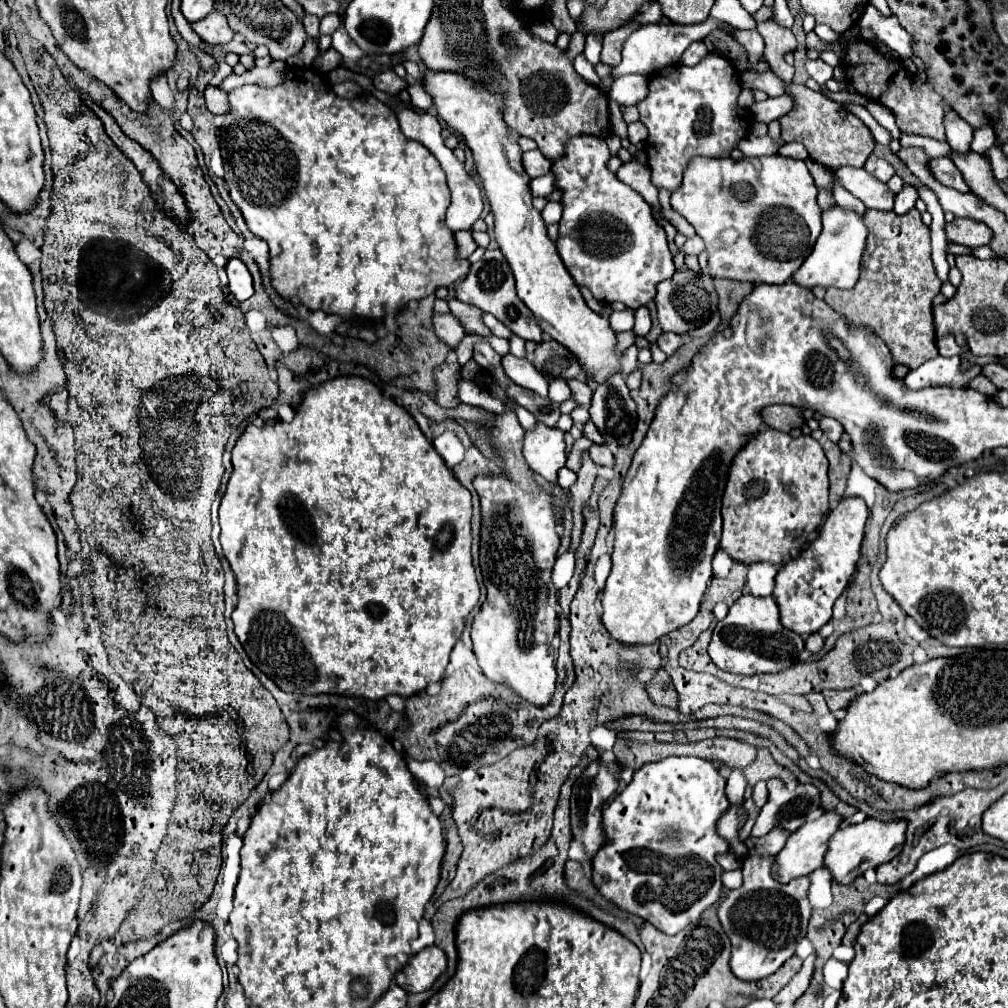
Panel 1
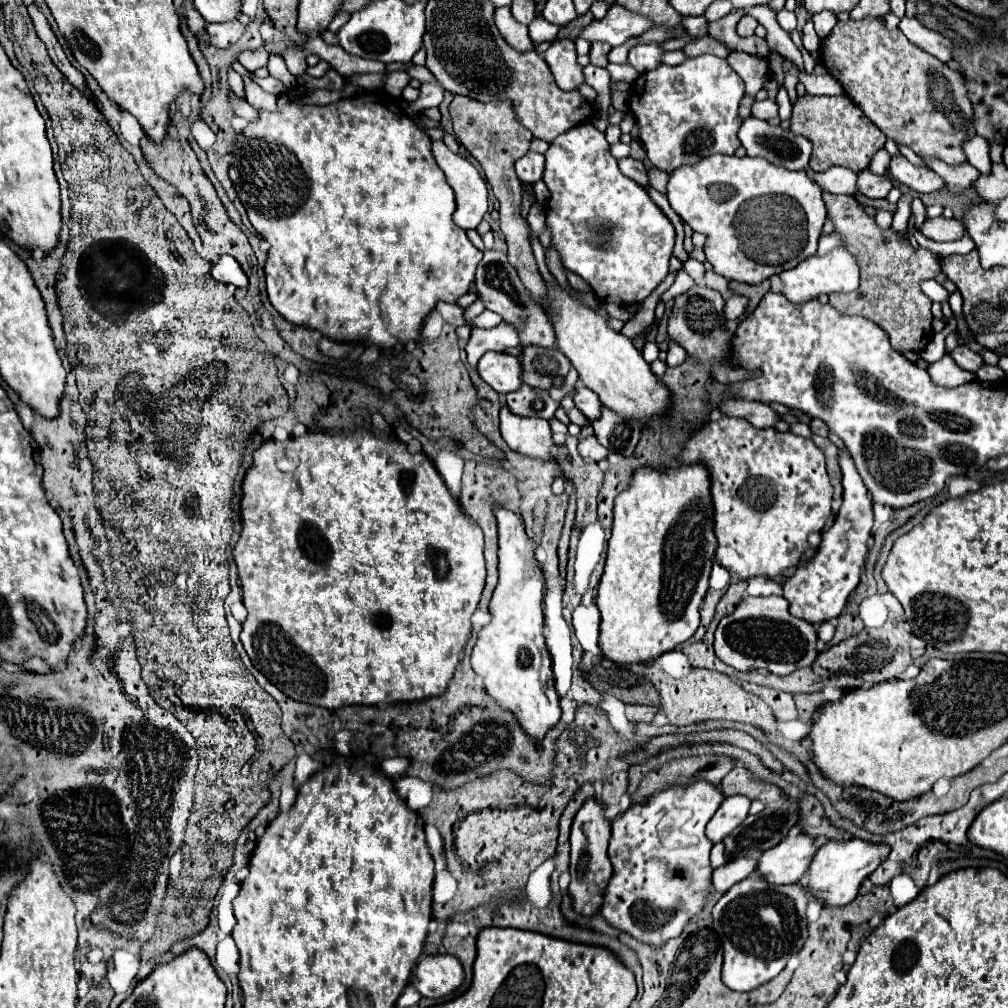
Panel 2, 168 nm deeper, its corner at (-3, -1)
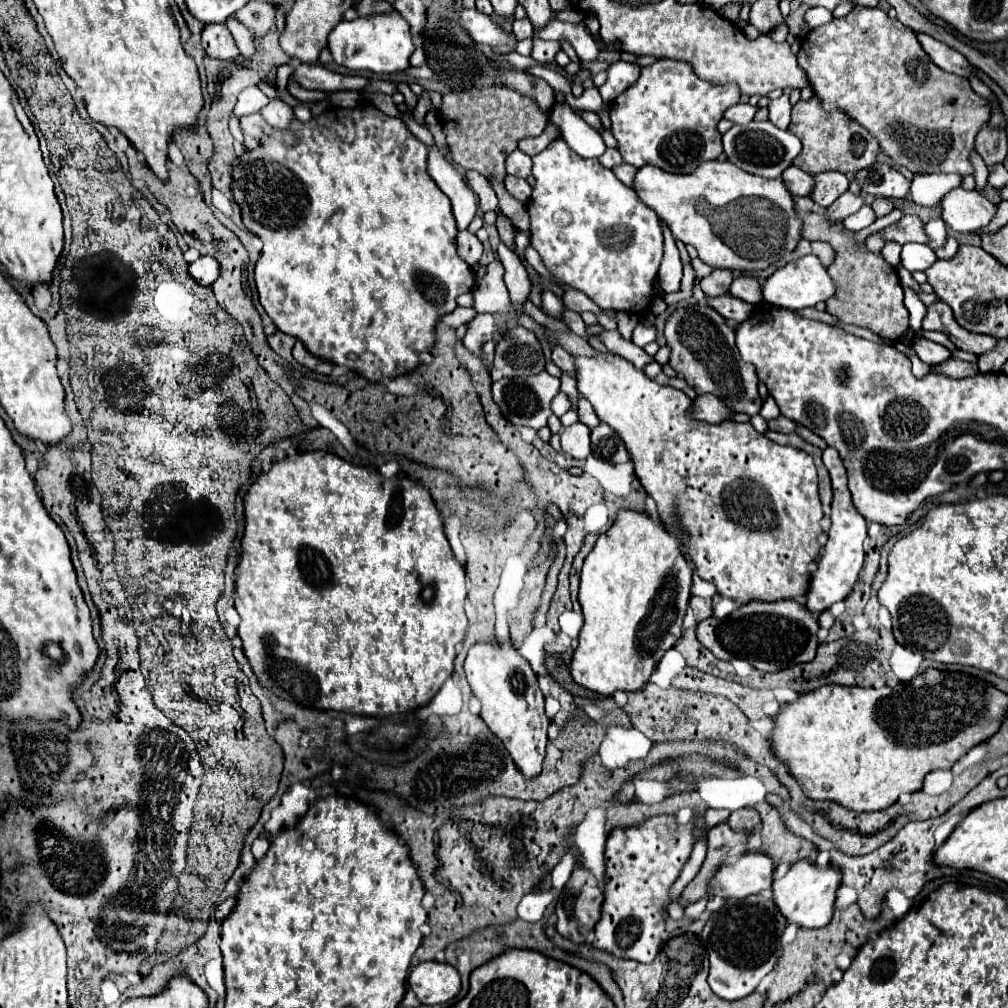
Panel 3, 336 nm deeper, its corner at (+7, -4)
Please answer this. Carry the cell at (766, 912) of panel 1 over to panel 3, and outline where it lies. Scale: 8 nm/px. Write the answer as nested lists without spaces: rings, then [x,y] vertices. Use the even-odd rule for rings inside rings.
[[[748,896],[744,900],[724,900],[720,910],[710,914],[702,930],[702,942],[710,958],[708,984],[712,992],[724,1000],[740,1000],[752,994],[760,980],[776,966],[786,926],[788,922],[772,898]]]

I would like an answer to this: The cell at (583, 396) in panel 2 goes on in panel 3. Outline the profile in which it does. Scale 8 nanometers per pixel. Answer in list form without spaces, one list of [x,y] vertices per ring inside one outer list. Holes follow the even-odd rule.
[[[578,400],[578,420],[582,422],[582,424],[586,424],[588,428],[596,428],[598,426],[598,416],[596,416],[596,412],[594,412],[594,408],[592,408],[592,404],[590,402],[586,402],[586,400]]]

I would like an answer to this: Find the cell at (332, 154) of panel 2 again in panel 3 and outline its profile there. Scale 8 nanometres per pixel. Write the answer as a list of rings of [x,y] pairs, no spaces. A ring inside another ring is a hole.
[[[372,104],[328,110],[320,116],[314,116],[310,122],[300,122],[294,118],[288,130],[296,136],[296,144],[286,146],[284,130],[272,130],[258,148],[250,148],[242,156],[238,156],[240,164],[232,168],[232,194],[242,210],[242,222],[264,242],[262,256],[256,262],[256,288],[260,304],[278,330],[302,340],[304,346],[318,358],[330,360],[338,366],[348,366],[370,382],[380,382],[382,378],[396,378],[398,374],[412,372],[420,364],[416,352],[428,352],[434,344],[434,324],[438,322],[438,318],[446,312],[452,312],[456,308],[456,296],[462,292],[470,292],[476,284],[472,268],[456,252],[458,230],[450,212],[450,200],[446,200],[442,190],[430,180],[426,172],[428,146],[420,142],[402,120],[386,116]]]

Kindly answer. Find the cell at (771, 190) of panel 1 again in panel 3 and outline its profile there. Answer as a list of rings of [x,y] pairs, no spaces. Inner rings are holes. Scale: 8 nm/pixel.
[[[720,160],[702,162],[692,174],[670,174],[656,166],[642,166],[634,180],[634,192],[650,206],[672,230],[674,238],[692,244],[698,250],[698,258],[720,270],[764,270],[774,264],[780,252],[796,250],[802,240],[802,220],[794,208],[794,196],[782,178],[762,178],[742,168]]]

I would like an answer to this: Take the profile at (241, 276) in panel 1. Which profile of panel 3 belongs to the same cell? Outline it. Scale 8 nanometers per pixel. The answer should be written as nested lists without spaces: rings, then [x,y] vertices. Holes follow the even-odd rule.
[[[200,256],[196,262],[190,264],[188,272],[190,272],[190,276],[192,276],[198,284],[202,284],[202,286],[212,286],[212,284],[218,280],[218,276],[220,276],[220,264],[218,264],[218,260],[212,258],[212,256]]]

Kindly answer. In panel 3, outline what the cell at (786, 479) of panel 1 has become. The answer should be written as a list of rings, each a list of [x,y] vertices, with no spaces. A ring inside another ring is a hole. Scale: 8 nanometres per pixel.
[[[594,350],[594,356],[574,356],[574,366],[576,366],[576,382],[578,382],[578,392],[580,396],[584,396],[596,410],[598,418],[602,422],[606,422],[608,426],[612,426],[620,438],[624,440],[632,462],[634,462],[634,472],[640,478],[644,490],[656,500],[658,506],[658,514],[662,518],[662,522],[670,528],[670,530],[678,530],[680,534],[684,534],[682,542],[684,542],[684,552],[692,558],[698,576],[702,580],[712,582],[718,588],[720,596],[728,596],[732,600],[740,600],[740,602],[750,602],[750,600],[764,600],[764,602],[776,602],[776,600],[800,600],[808,590],[808,578],[810,578],[810,564],[814,562],[820,544],[818,544],[818,536],[822,534],[820,528],[820,520],[824,516],[822,512],[822,504],[818,500],[818,476],[816,476],[816,466],[812,462],[812,456],[806,454],[804,450],[792,448],[792,446],[780,446],[776,442],[772,442],[770,438],[766,438],[764,434],[756,432],[754,426],[750,422],[742,424],[742,422],[734,422],[734,420],[726,420],[722,424],[708,424],[702,420],[694,420],[690,410],[692,410],[692,400],[682,392],[676,390],[672,386],[660,386],[658,382],[650,380],[642,370],[638,370],[632,362],[628,362],[626,358],[612,354],[612,352],[600,352]]]

